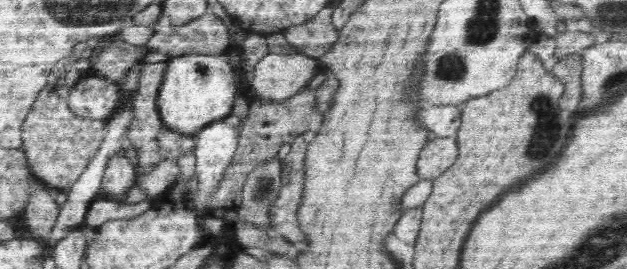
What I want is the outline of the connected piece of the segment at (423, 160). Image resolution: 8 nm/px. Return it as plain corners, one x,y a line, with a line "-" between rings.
455,135
451,137
437,137
427,142
417,163
417,171
421,179
435,179
443,171
447,171
457,159
457,145

